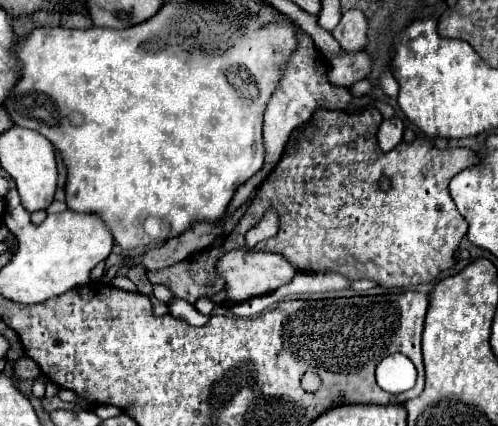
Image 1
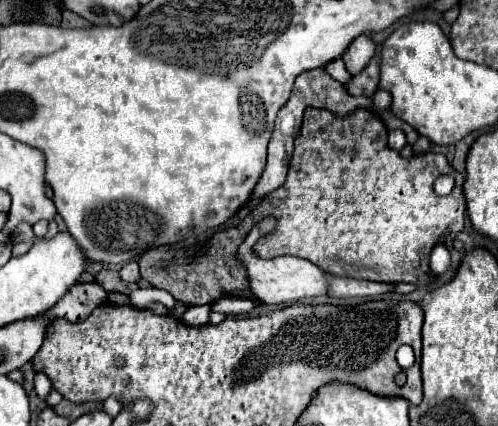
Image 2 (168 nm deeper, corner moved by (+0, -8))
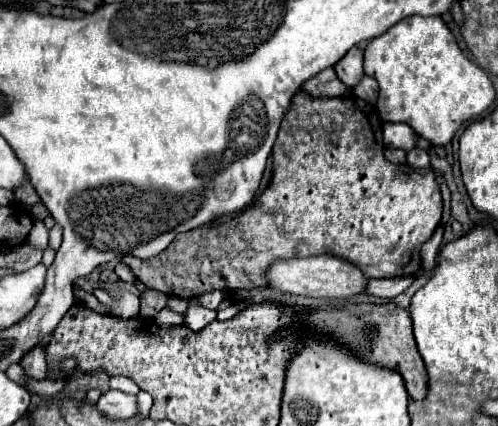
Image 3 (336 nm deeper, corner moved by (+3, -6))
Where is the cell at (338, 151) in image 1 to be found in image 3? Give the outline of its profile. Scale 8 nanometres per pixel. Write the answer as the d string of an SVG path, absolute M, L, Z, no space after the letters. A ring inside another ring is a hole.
M299 92L293 96L291 100L291 108L287 110L283 122L281 122L281 130L279 136L275 140L273 146L273 178L271 184L263 190L263 194L249 206L245 208L241 214L227 218L225 222L219 224L209 224L185 234L177 234L177 238L157 256L141 260L135 256L125 256L123 262L135 272L135 276L153 290L159 290L167 296L177 296L177 298L197 298L213 288L217 290L239 290L239 288L257 288L261 286L261 274L267 270L267 266L273 260L281 260L281 258L303 258L303 256L319 256L319 254L331 254L337 258L343 258L351 264L355 264L367 278L399 278L399 276L415 276L421 270L421 246L431 238L431 234L435 232L435 228L441 222L441 214L443 214L443 198L441 198L441 190L439 184L435 180L435 172L433 168L427 168L425 172L419 172L417 168L409 166L409 164L393 164L385 158L383 154L383 142L381 142L381 120L375 114L375 108L359 98L353 96L345 96L345 98L311 98L305 92Z

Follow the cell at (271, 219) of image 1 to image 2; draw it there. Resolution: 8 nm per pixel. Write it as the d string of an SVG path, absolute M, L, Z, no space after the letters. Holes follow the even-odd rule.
M264 218L250 234L248 238L239 246L238 258L246 264L248 268L248 278L250 278L250 290L260 302L266 304L292 304L298 302L300 298L312 298L312 296L324 296L328 292L328 272L318 268L316 264L298 258L298 256L276 256L272 260L262 260L254 254L252 246L254 242L274 230L274 218Z

